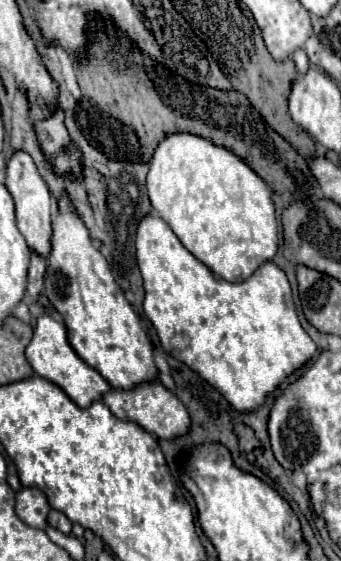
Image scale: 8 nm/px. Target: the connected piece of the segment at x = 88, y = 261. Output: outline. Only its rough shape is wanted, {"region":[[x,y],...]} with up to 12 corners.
{"region":[[66,196],[44,294],[112,388],[158,382],[152,342]]}

